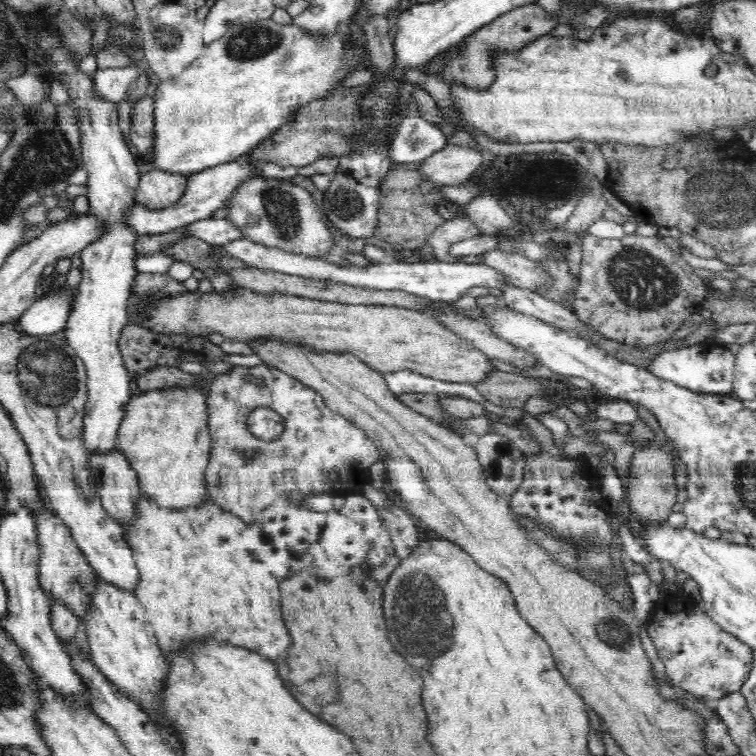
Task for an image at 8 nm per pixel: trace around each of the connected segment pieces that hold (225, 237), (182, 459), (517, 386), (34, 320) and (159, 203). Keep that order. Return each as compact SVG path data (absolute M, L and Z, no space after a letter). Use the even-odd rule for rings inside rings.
M210 217L191 223L186 228L189 237L200 238L212 246L220 246L244 238L242 233L228 223L226 219L214 220Z
M172 385L135 392L119 424L116 449L137 472L139 492L164 509L206 502L206 466L211 452L208 385Z
M494 372L486 378L486 382L472 384L485 398L505 408L524 408L525 402L535 394L546 390L548 381L524 377L516 373Z
M66 284L60 288L60 292L50 292L34 299L20 316L20 331L34 336L62 335L76 294Z
M152 168L139 178L135 202L150 209L164 209L176 204L187 187L187 176Z

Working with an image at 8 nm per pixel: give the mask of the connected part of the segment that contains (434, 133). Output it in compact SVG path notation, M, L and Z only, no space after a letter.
M409 95L403 103L404 108L401 110L403 117L397 124L396 134L389 144L388 155L390 155L390 161L394 163L417 163L428 158L433 152L441 151L447 145L446 137L434 123L424 120L412 95Z

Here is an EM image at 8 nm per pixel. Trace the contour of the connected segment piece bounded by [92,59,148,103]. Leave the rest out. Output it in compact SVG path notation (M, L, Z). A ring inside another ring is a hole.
M145 59L137 61L123 67L112 67L107 69L96 69L94 76L94 85L97 92L105 100L115 103L124 100L128 87L134 82L135 78L145 74L148 64Z

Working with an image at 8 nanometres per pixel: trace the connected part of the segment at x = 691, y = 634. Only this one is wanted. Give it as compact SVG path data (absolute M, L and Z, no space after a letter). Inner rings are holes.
M702 610L692 614L668 614L660 626L647 628L659 659L674 685L695 699L712 702L739 690L753 670L753 648L720 628Z

